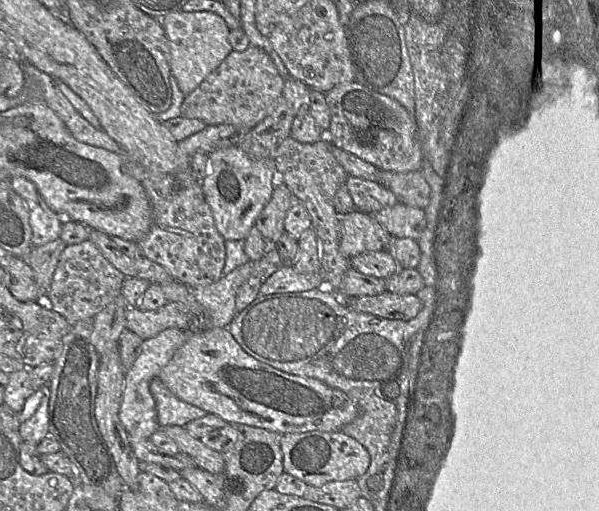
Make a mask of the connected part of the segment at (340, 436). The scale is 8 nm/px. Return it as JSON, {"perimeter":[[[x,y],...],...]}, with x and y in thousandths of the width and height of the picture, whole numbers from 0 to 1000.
{"perimeter":[[[514,843],[469,851],[467,875],[474,924],[516,951],[538,951],[551,941],[596,937],[618,910],[618,890],[611,877],[573,843]]]}

